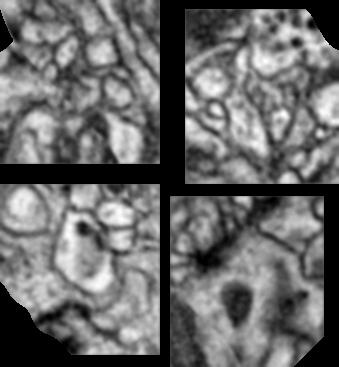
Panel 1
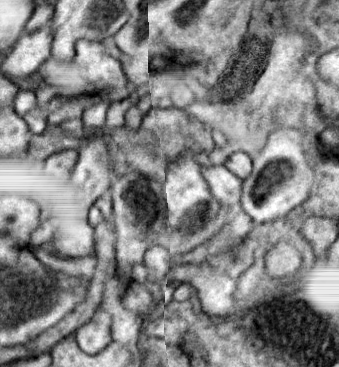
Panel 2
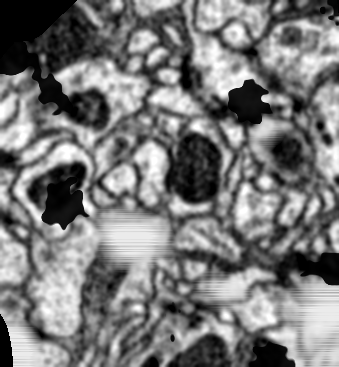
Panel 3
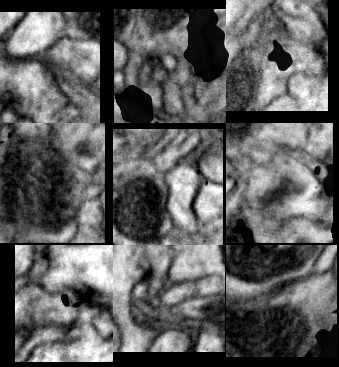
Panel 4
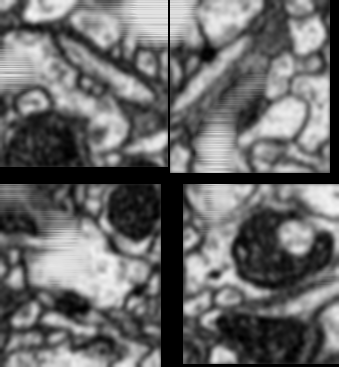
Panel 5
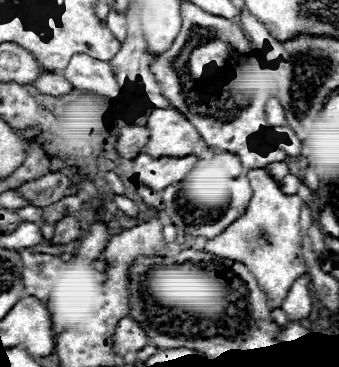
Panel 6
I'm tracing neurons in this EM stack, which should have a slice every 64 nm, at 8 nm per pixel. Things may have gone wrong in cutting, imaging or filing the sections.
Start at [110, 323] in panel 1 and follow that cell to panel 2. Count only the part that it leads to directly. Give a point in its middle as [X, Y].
[316, 121]

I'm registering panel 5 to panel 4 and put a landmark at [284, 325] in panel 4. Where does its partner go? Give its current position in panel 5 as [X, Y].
[299, 332]

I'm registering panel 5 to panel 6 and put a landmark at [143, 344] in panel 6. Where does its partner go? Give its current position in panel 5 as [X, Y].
[15, 109]

